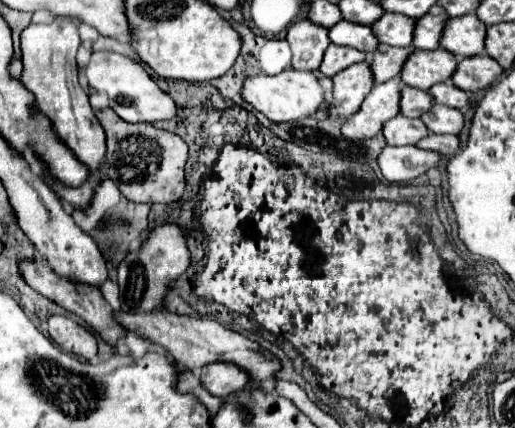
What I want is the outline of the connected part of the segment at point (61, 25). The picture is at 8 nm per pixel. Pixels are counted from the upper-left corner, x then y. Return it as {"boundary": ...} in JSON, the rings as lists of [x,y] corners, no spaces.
{"boundary":[[[56,16],[50,24],[30,24],[28,28],[24,28],[24,32],[20,34],[22,62],[24,62],[20,82],[24,84],[24,88],[28,88],[34,94],[32,108],[44,114],[52,122],[52,128],[58,134],[58,138],[74,152],[74,156],[84,166],[88,166],[88,172],[90,172],[90,178],[86,180],[86,184],[72,188],[72,186],[60,184],[48,172],[46,164],[40,158],[36,158],[42,180],[56,190],[62,202],[68,202],[78,212],[86,212],[92,206],[92,196],[96,188],[106,180],[106,174],[102,172],[104,154],[106,154],[106,136],[104,136],[102,124],[98,122],[98,118],[94,116],[88,104],[88,96],[82,92],[78,84],[78,66],[76,66],[76,50],[80,46],[78,26],[80,26],[78,20]]]}

